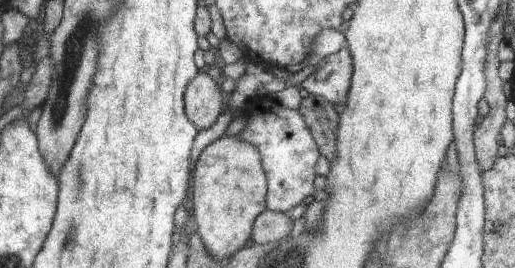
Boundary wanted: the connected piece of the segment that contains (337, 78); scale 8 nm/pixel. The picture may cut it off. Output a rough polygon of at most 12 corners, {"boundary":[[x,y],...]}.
{"boundary":[[347,46],[327,56],[303,80],[311,95],[346,104],[352,53]]}

